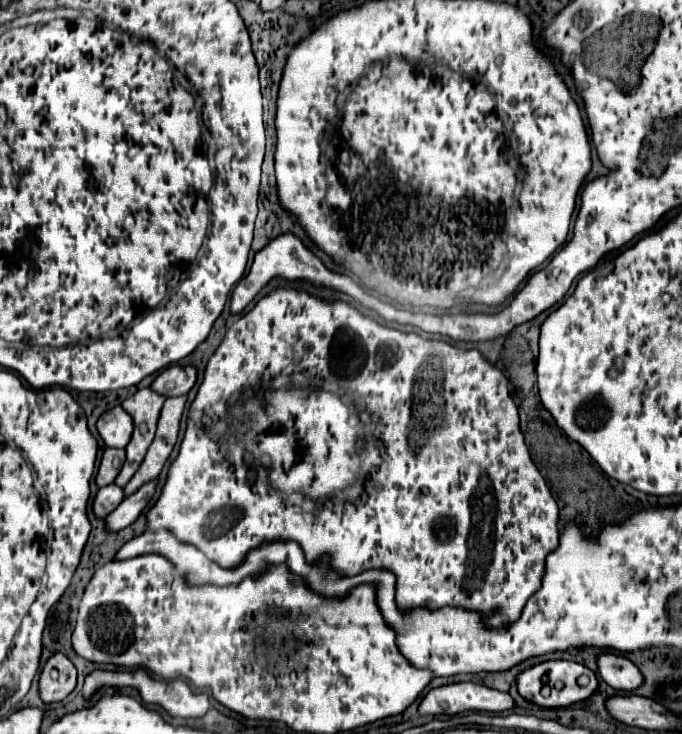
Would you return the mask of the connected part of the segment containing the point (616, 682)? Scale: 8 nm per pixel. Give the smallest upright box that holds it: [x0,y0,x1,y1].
[598,653,644,693]

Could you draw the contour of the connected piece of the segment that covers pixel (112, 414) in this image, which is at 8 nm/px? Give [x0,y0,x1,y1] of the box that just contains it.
[96,405,134,447]

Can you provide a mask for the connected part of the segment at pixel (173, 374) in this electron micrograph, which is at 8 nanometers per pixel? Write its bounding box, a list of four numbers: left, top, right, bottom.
[152,365,198,397]

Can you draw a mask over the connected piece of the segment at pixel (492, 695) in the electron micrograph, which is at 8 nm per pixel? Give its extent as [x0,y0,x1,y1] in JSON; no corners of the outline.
[420,683,516,715]

